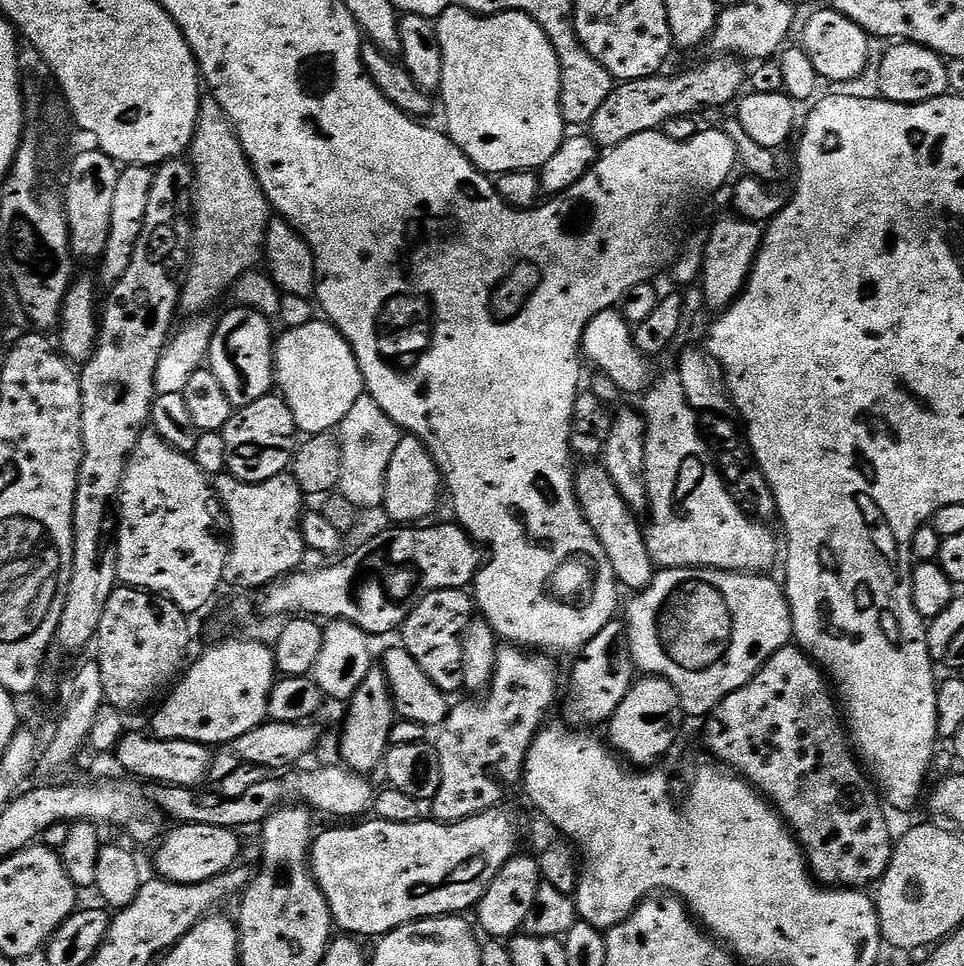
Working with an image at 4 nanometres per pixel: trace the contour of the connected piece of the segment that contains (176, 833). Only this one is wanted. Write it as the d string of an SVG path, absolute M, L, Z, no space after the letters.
M181 824L168 836L168 841L156 852L155 875L175 884L197 884L215 876L221 876L230 868L237 867L240 856L239 831L219 828L213 824Z

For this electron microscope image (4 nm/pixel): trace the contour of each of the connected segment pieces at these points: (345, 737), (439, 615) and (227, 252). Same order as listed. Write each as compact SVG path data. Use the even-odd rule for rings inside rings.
M374 666L362 678L362 686L347 701L348 717L344 720L344 729L340 732L340 756L345 765L353 772L372 774L384 762L384 753L390 747L392 739L392 725L394 723L394 709L392 706L392 689L390 676L380 666Z
M447 588L424 596L406 618L402 629L402 647L426 670L426 678L446 694L464 688L462 678L462 644L464 631L474 619L474 600L465 589Z
M215 98L200 101L200 117L196 123L196 137L192 140L190 160L196 173L194 247L182 280L182 308L192 312L188 314L200 314L208 310L228 287L229 291L241 276L261 263L265 255L270 205L248 155L240 145L232 121Z

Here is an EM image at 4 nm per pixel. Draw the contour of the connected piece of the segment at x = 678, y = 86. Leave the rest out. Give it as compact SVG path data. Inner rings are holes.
M727 54L712 59L716 60L701 68L692 68L681 76L657 74L617 83L590 125L590 135L596 141L597 149L607 150L626 142L626 138L634 138L634 134L663 129L666 122L679 116L696 116L707 108L724 108L732 99L733 103L746 88L745 65Z

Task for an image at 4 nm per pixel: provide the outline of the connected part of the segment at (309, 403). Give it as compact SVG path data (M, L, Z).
M327 319L312 320L292 328L274 344L275 383L279 395L290 406L301 433L314 437L320 432L339 429L350 406L365 395L364 375L348 340Z

